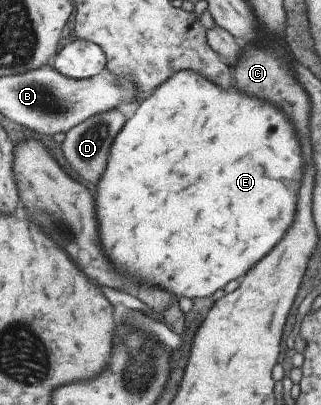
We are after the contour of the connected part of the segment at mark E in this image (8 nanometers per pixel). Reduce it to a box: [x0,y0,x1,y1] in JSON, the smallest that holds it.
[94,70,302,300]

